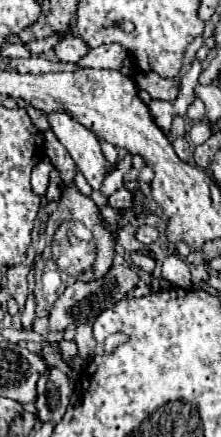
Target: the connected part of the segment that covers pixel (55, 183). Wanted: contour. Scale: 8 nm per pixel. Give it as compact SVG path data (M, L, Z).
M51 173L51 179L49 179L49 187L47 187L47 193L45 193L45 201L57 201L61 195L61 177L59 173Z

